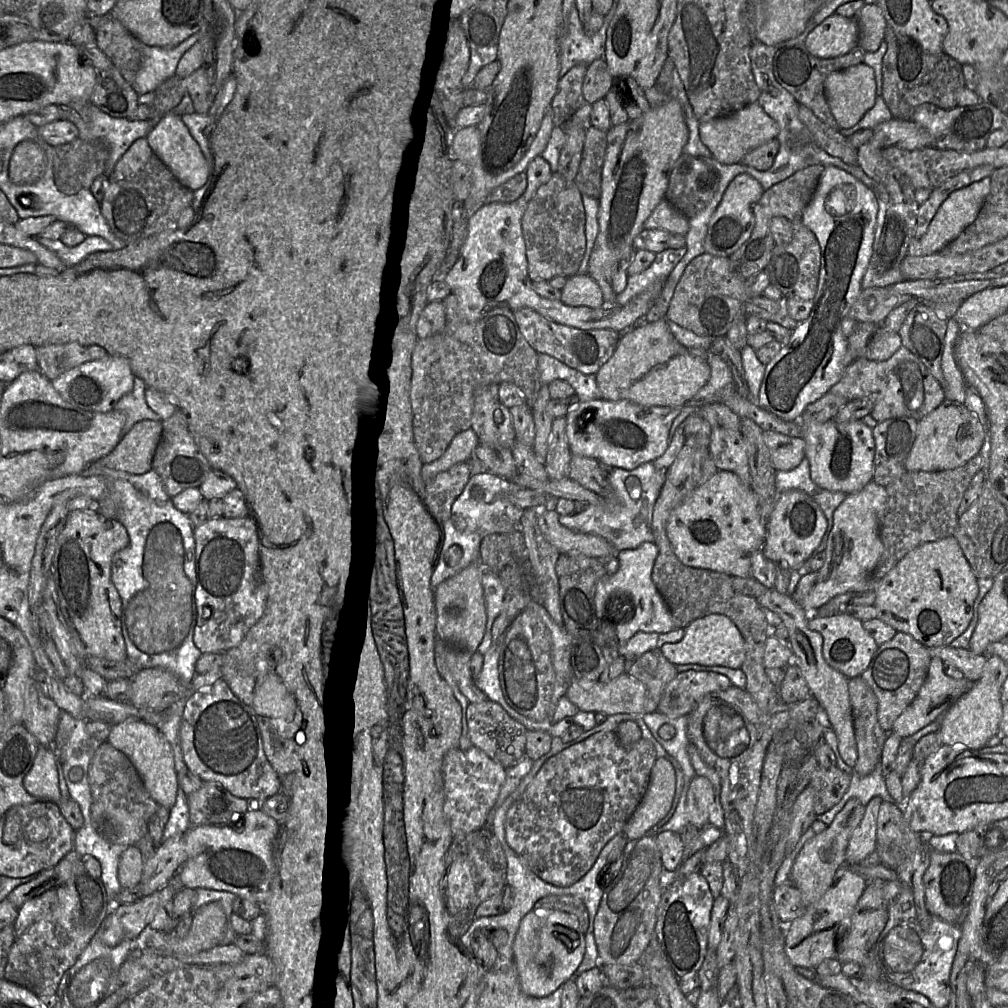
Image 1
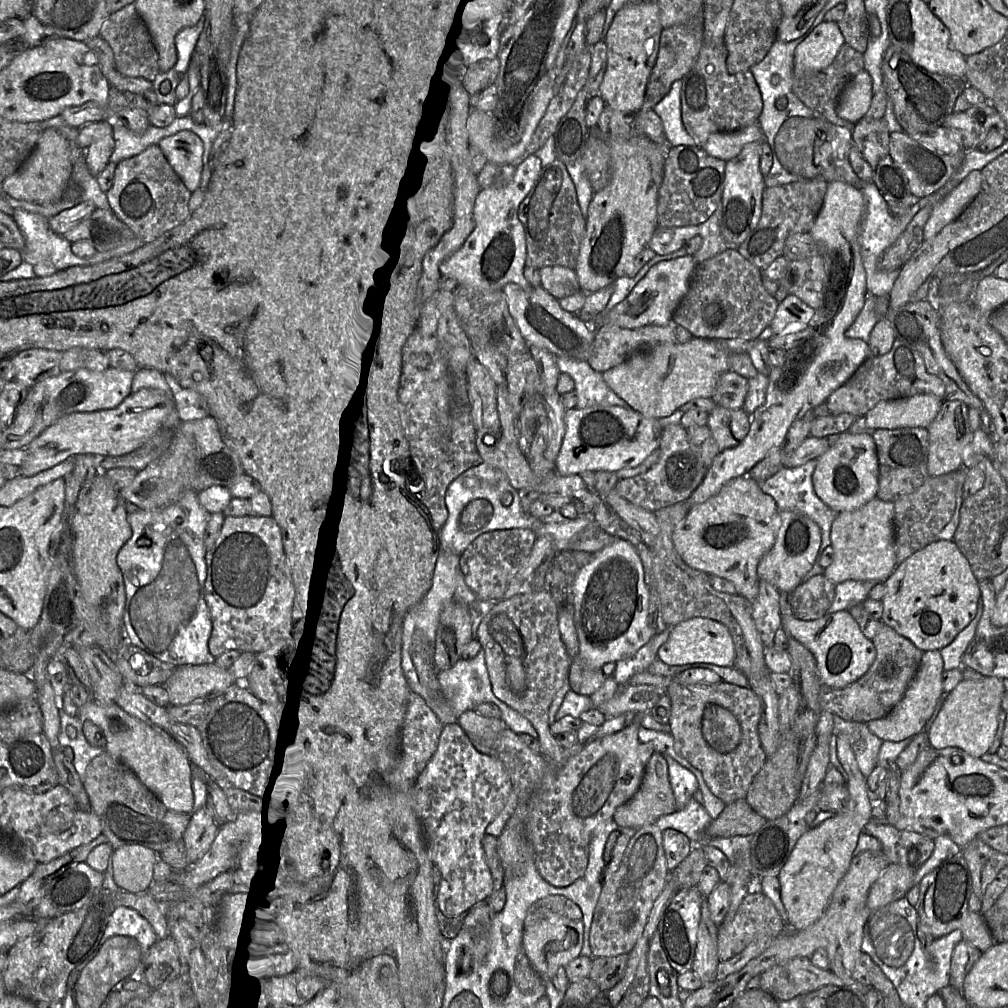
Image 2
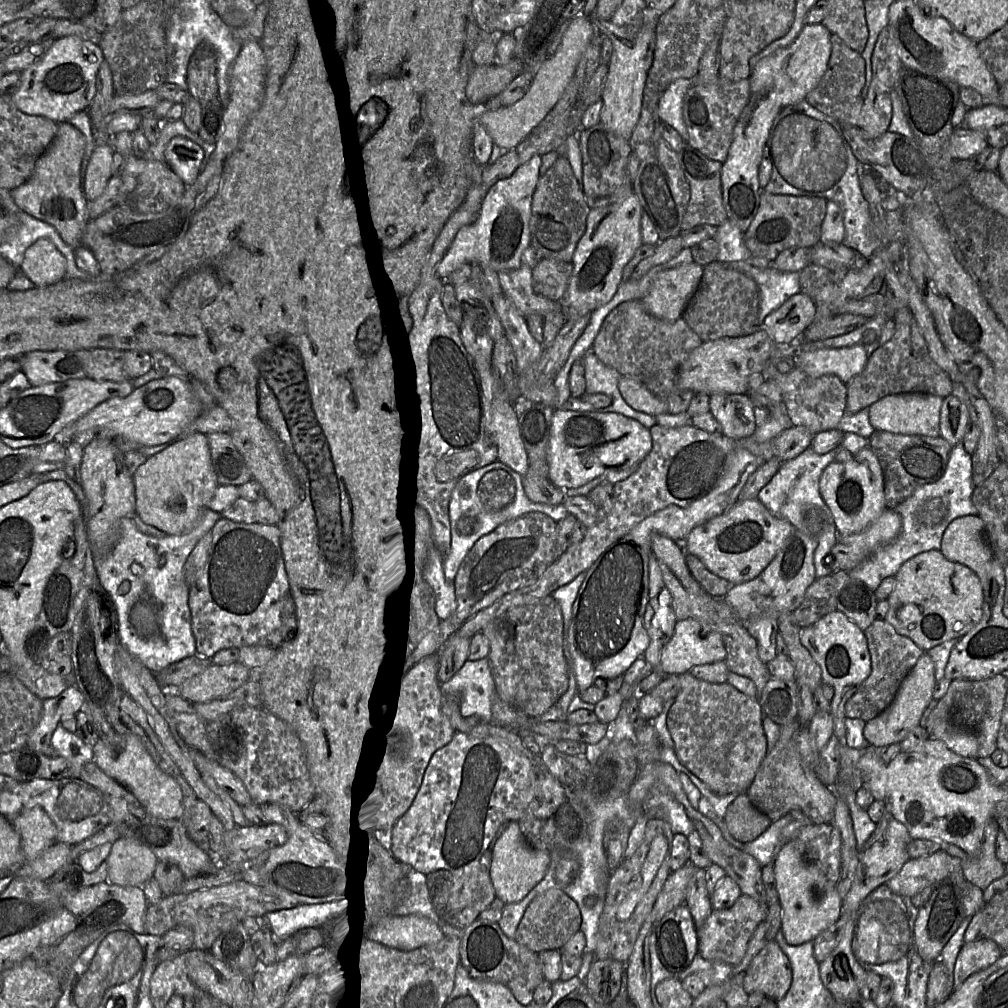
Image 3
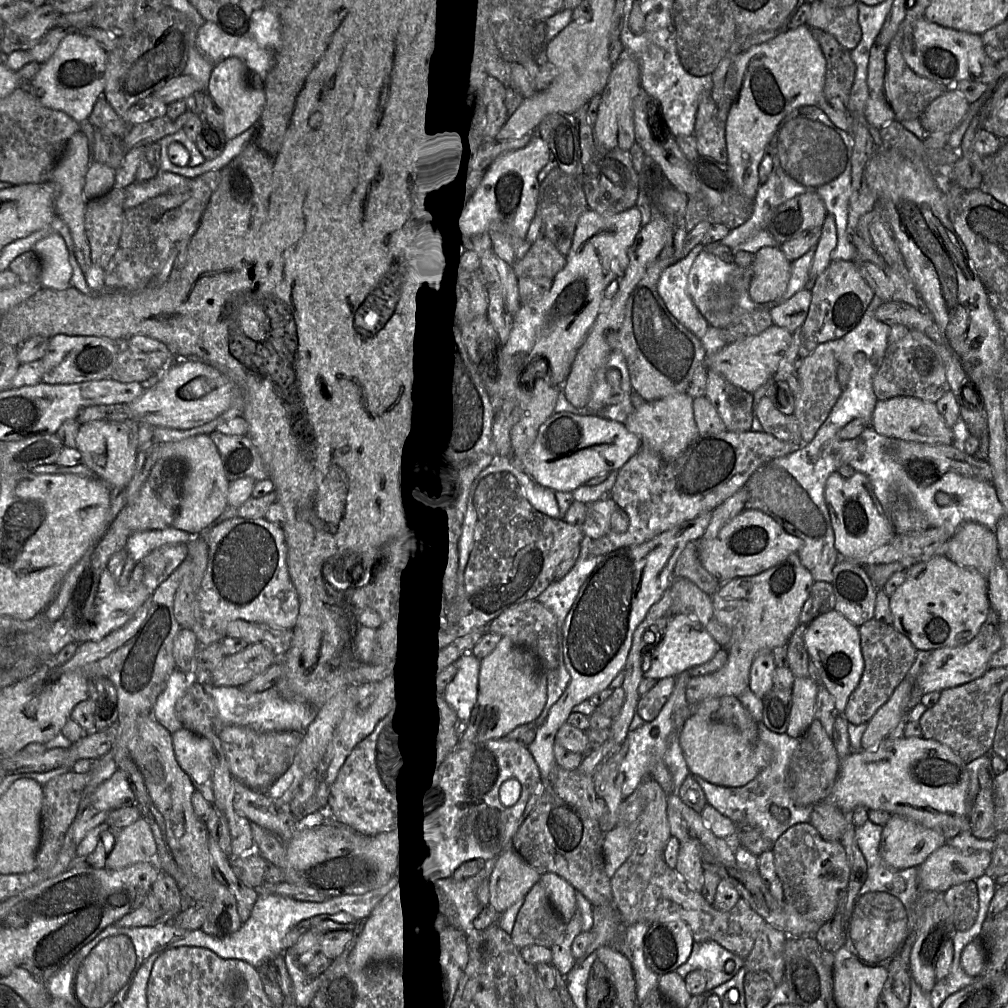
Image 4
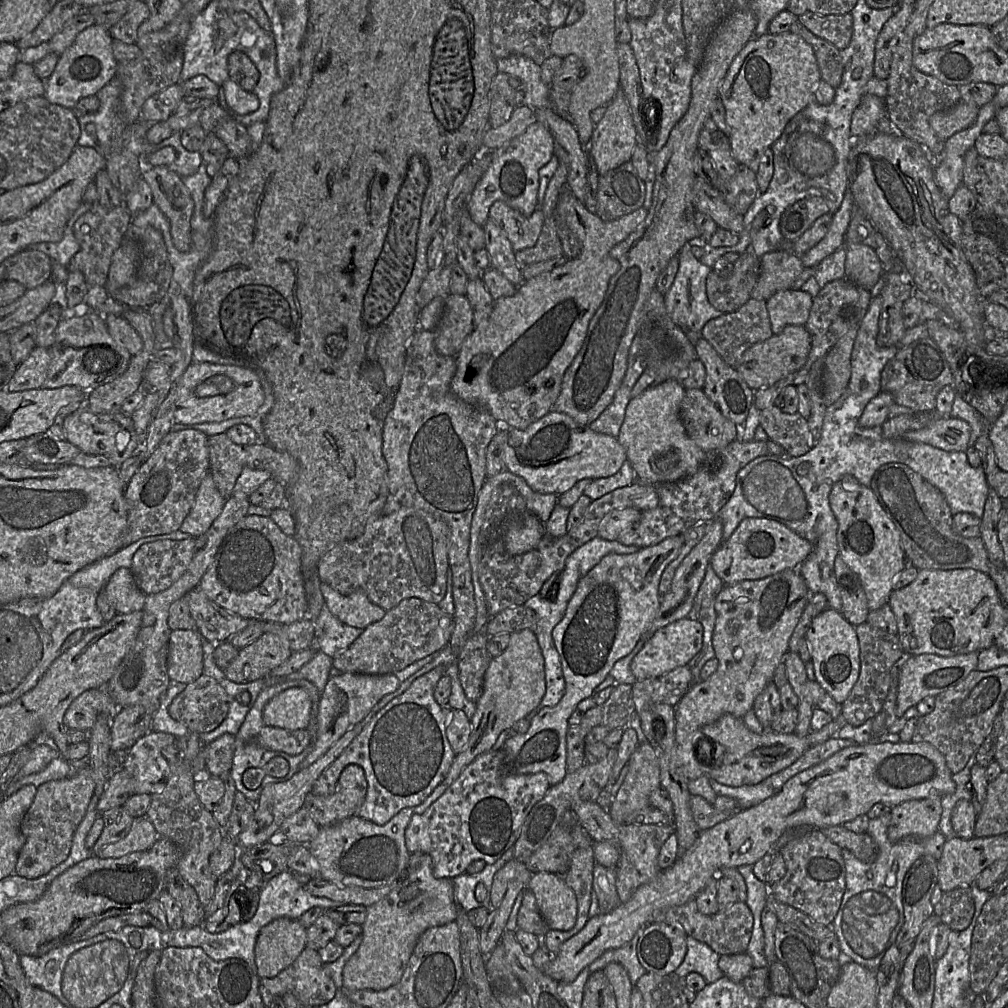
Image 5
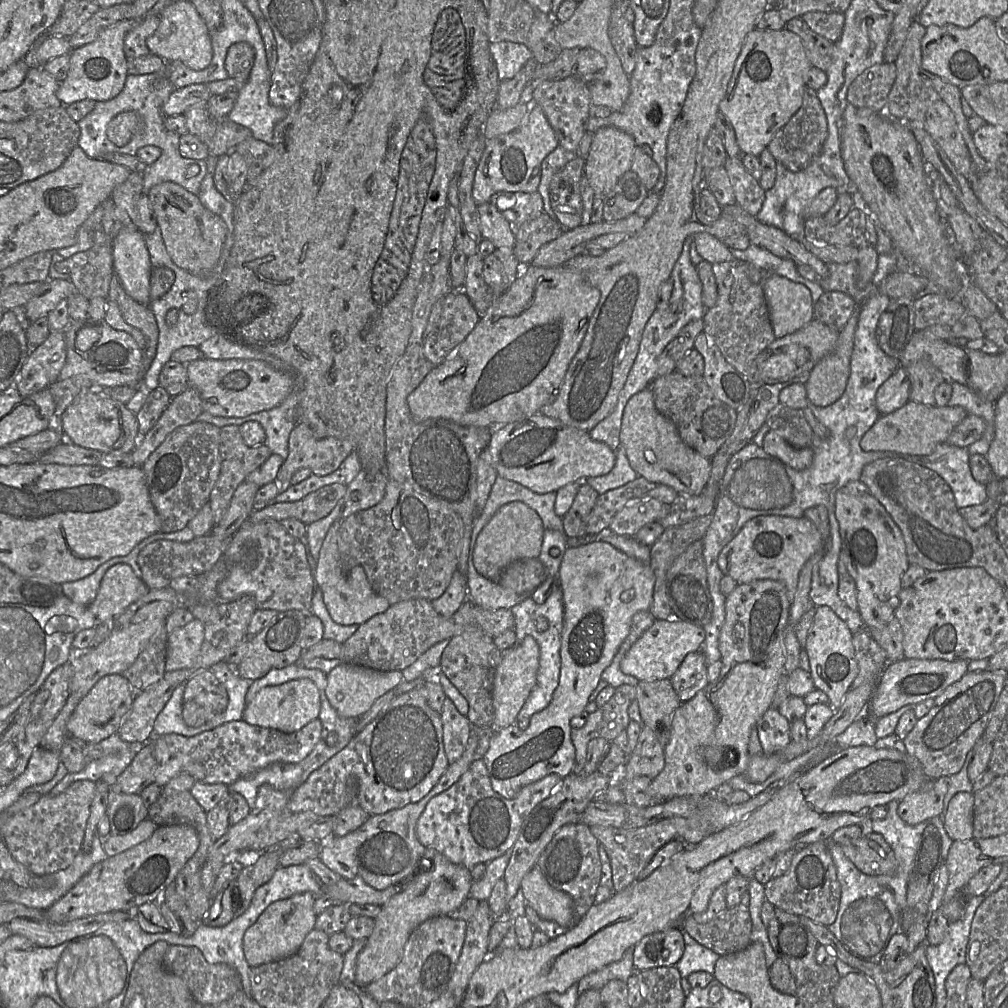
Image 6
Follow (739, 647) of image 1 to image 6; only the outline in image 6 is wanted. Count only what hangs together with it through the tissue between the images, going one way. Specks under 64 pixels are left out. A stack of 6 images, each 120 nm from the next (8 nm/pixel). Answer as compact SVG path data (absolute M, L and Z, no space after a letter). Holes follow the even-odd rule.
M655 619L654 623L630 647L620 663L621 671L639 681L670 679L685 656L700 651L705 640L703 627L681 619Z

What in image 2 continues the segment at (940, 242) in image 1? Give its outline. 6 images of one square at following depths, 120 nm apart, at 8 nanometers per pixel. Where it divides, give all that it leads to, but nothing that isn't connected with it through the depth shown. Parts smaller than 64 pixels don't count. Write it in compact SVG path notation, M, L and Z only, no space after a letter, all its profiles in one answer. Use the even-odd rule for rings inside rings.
M971 171L955 188L932 206L931 215L923 232L923 242L934 237L962 214L980 192L981 183L981 171Z

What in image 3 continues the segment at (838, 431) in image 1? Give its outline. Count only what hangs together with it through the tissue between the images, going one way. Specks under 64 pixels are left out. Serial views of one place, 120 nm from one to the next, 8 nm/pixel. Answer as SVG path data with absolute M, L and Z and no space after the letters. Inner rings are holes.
M870 446L847 462L834 460L828 464L821 474L819 490L832 513L839 537L863 531L886 509L883 472Z

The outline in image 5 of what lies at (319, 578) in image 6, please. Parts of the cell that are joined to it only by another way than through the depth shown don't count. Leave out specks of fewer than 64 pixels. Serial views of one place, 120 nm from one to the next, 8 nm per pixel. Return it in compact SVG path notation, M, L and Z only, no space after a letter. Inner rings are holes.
M320 582L320 590L329 611L349 626L364 629L390 610L372 603L362 590L343 595L324 582Z

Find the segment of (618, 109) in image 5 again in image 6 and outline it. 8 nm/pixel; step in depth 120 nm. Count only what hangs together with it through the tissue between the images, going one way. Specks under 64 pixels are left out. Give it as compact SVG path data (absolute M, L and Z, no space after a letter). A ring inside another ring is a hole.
M603 127L594 133L591 148L584 159L584 176L596 194L608 193L618 180L631 169L636 146L631 135L614 127Z

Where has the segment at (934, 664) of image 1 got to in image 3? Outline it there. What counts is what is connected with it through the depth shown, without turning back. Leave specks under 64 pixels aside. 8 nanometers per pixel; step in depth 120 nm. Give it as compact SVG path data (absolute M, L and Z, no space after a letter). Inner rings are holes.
M925 651L903 679L890 705L875 718L865 723L863 735L869 745L887 747L891 744L901 743L915 727L920 725L925 709L933 700L935 684L935 665L932 658Z

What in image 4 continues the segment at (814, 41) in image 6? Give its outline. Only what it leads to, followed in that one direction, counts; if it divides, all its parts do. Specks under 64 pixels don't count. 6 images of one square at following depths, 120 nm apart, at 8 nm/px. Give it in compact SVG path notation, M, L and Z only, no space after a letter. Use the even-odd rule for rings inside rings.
M807 25L819 43L826 59L824 94L827 99L838 97L847 108L856 74L850 51L830 33Z

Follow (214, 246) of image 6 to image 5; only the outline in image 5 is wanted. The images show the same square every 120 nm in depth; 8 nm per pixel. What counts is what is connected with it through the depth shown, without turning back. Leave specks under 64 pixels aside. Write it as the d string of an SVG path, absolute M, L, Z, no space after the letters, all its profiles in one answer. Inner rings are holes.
M144 165L141 177L151 188L153 203L170 223L174 246L180 252L188 252L192 247L190 221L194 212L194 201L182 178L165 165Z

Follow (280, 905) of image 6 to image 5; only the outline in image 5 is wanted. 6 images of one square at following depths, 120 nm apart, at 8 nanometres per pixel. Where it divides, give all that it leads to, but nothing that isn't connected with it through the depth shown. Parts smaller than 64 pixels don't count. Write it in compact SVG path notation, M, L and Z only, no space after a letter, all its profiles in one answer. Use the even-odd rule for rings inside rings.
M277 918L261 928L255 944L256 974L273 978L289 967L304 950L307 929L299 920Z

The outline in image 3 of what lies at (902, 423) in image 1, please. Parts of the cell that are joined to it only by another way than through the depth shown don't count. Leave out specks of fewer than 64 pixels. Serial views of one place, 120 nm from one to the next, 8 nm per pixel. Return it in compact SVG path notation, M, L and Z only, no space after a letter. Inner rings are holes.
M875 430L869 437L884 476L884 495L887 508L907 499L919 486L938 481L944 474L952 446L941 436L897 434Z

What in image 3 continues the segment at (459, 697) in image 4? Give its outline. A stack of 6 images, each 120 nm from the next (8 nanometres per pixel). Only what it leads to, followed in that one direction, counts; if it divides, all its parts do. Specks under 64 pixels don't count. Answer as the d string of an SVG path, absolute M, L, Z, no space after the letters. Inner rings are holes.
M487 658L467 660L462 668L447 682L440 684L444 694L461 693L460 714L463 718L476 716L490 722L495 684Z

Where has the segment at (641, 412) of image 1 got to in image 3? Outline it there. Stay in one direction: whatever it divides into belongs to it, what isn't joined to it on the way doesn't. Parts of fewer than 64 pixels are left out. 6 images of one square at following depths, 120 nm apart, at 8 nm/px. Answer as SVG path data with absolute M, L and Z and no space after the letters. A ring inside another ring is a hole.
M556 409L552 415L548 479L557 488L577 488L611 471L637 467L652 448L650 429L618 413Z

